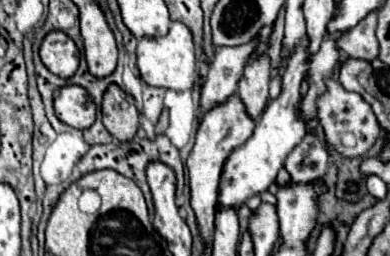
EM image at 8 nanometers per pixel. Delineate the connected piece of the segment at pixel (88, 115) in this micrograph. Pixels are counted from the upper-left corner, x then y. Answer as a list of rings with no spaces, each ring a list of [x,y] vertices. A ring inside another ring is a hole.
[[[63,86],[55,98],[55,114],[73,128],[89,128],[95,122],[95,102],[83,86]]]

